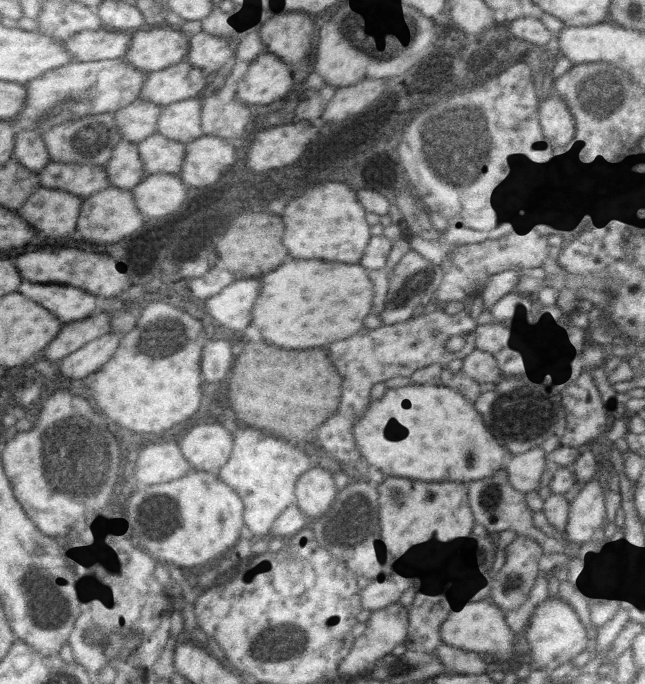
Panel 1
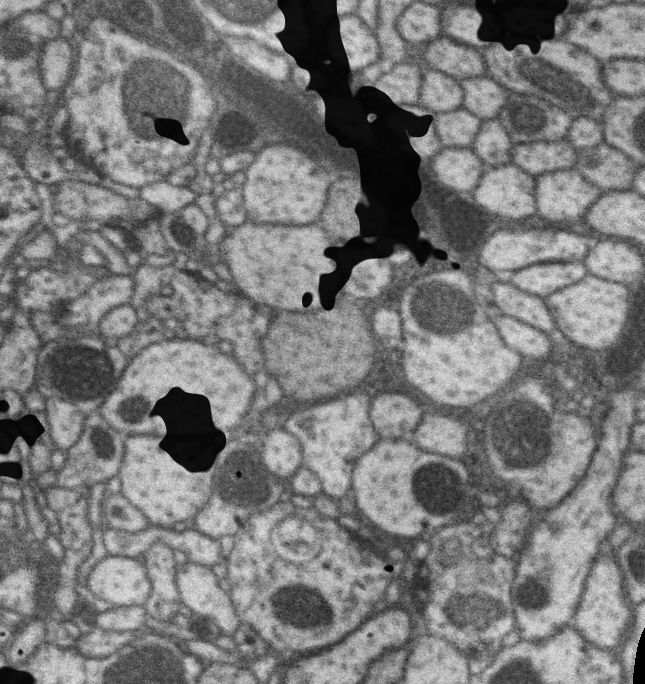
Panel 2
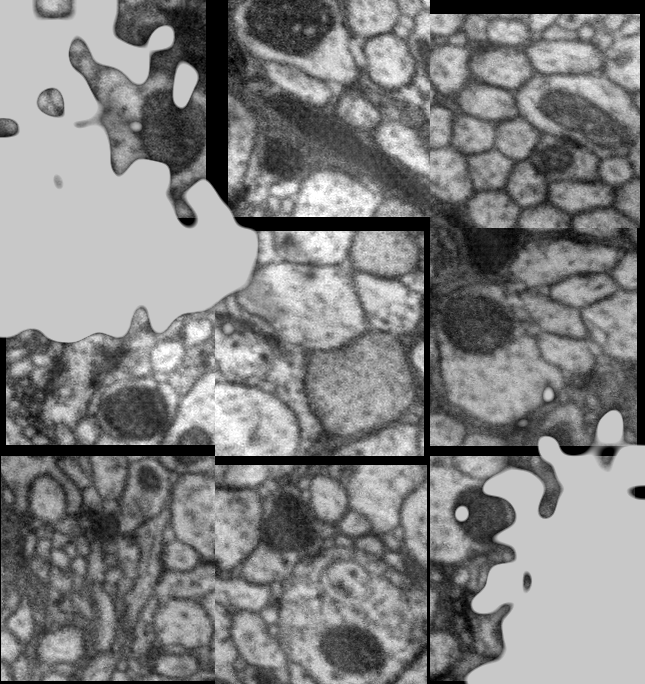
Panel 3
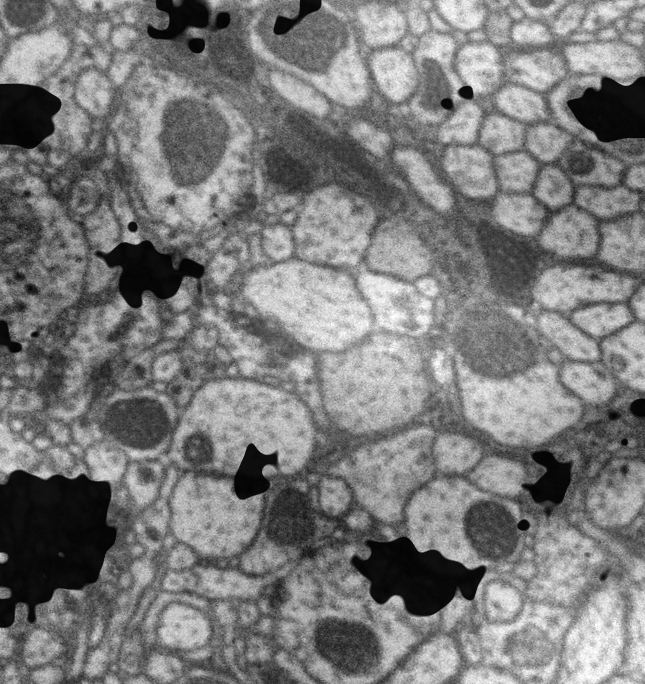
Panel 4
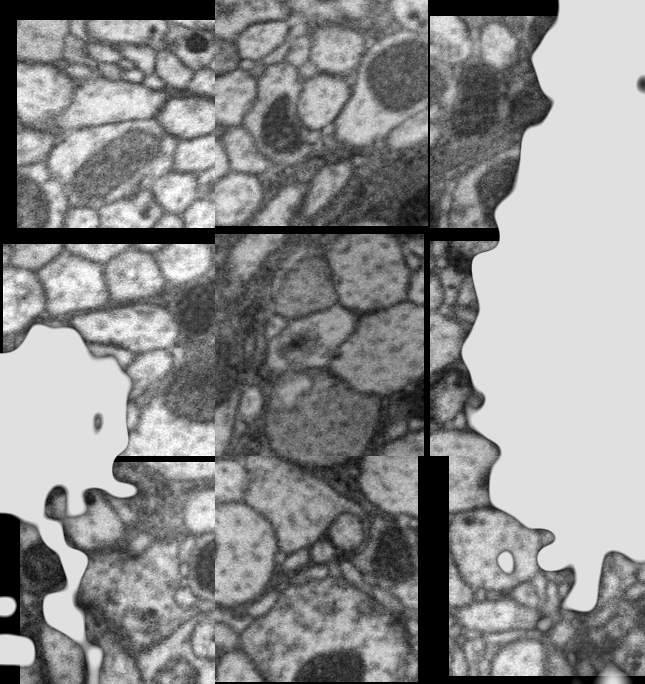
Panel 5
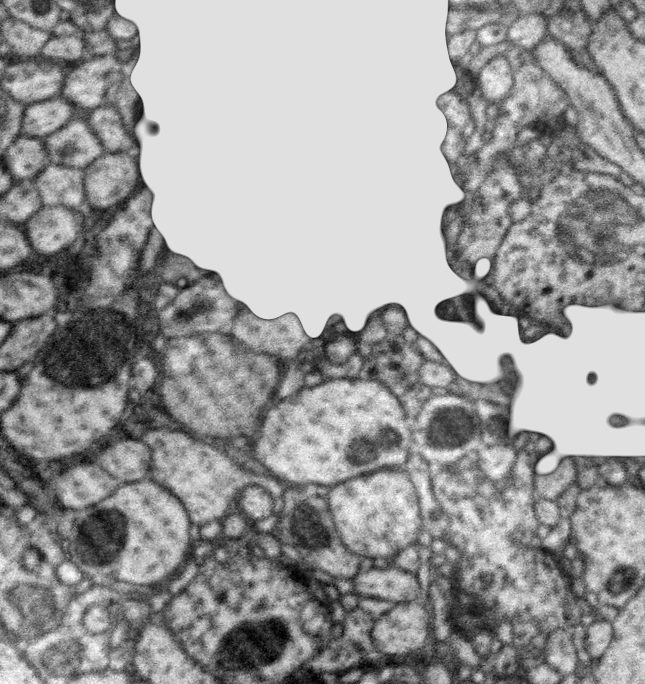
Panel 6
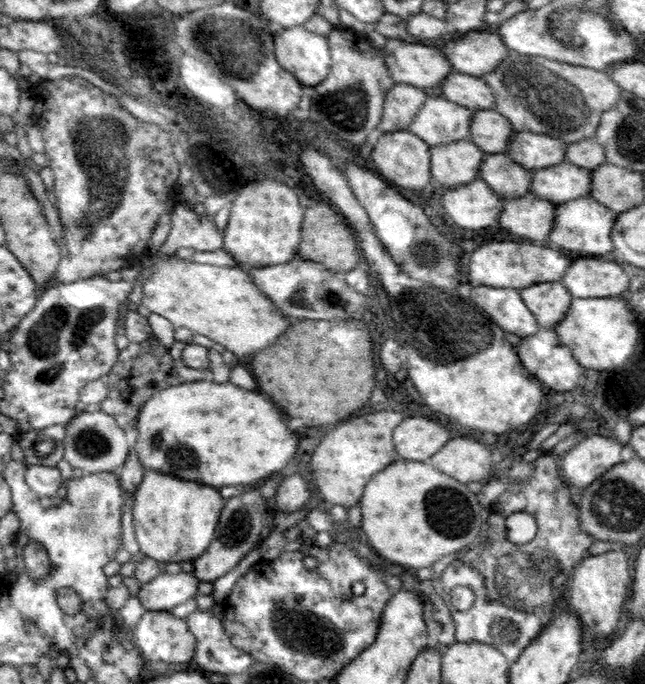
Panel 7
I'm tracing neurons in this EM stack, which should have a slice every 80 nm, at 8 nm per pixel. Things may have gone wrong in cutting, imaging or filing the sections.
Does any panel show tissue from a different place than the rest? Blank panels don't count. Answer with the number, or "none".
none

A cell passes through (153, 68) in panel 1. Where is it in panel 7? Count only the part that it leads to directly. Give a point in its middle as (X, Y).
(477, 53)

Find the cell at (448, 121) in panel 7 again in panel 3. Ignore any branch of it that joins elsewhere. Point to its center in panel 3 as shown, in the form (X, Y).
(471, 136)

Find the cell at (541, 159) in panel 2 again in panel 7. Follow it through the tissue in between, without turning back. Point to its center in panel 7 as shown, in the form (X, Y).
(562, 182)

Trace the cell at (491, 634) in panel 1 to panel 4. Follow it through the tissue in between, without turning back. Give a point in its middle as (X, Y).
(181, 627)

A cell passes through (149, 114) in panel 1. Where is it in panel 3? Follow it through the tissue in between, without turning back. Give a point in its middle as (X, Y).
(517, 138)

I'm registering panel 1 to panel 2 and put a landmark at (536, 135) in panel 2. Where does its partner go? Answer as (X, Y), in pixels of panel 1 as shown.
(76, 159)

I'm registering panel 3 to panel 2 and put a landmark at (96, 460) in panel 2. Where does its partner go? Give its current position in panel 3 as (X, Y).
(147, 504)

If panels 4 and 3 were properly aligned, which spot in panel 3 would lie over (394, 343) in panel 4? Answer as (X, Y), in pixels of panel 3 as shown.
(380, 338)

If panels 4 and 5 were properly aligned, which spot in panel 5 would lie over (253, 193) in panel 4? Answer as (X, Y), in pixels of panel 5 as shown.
(450, 246)

